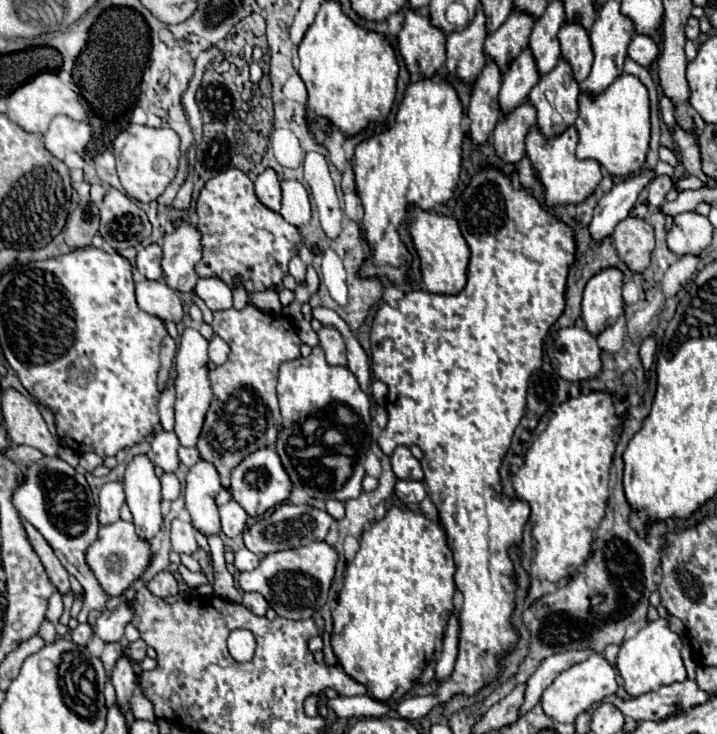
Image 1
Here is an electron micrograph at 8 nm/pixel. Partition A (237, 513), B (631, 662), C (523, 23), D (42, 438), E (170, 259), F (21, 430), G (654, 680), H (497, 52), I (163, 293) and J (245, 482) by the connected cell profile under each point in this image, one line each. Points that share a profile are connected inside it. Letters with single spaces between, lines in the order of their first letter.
A
B G
C H
D F
E
I
J

